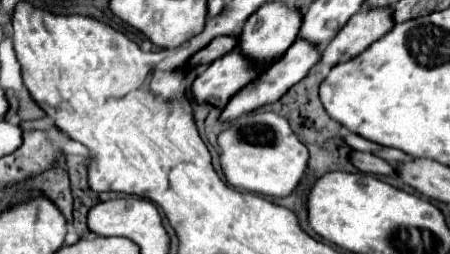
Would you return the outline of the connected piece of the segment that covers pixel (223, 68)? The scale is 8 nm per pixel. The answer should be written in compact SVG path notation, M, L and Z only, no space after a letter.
M234 49L210 63L206 69L198 71L190 89L192 101L222 109L234 93L238 93L262 71L264 67L252 65L246 57L242 57L242 53L238 53L238 49Z

